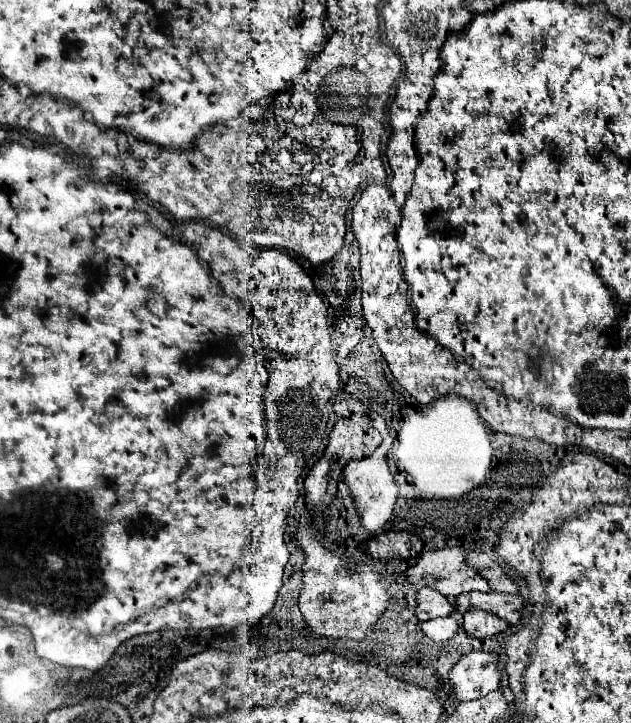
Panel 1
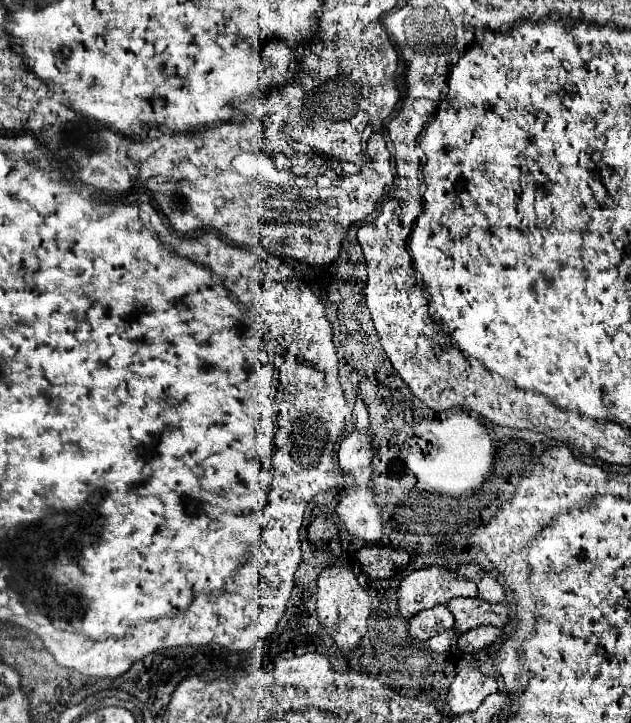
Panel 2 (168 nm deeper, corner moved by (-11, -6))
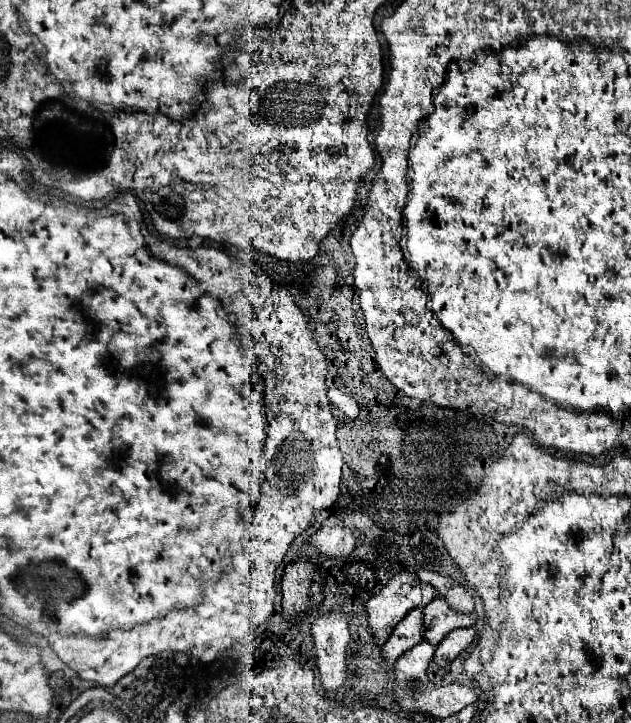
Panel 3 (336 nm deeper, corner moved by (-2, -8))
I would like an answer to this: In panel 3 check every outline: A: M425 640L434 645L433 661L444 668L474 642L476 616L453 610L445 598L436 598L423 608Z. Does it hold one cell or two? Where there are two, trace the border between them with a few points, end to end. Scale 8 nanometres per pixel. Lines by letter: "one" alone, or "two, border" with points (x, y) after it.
A: two, border (471, 627), (453, 629), (434, 646)

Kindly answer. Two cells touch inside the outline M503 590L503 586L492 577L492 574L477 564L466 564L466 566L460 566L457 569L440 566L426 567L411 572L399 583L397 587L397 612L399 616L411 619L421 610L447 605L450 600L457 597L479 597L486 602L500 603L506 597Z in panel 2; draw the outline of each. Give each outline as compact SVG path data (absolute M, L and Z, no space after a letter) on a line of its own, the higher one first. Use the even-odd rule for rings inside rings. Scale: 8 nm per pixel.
M466 564L456 569L467 580L474 581L478 591L478 597L486 602L500 603L505 600L503 586L494 578L490 572L479 567L477 564Z
M440 566L426 567L422 570L411 572L399 583L397 587L397 612L399 616L411 619L412 616L415 616L421 610L447 605L450 600L457 597L478 597L476 583L467 580L463 575L456 572L456 569Z

